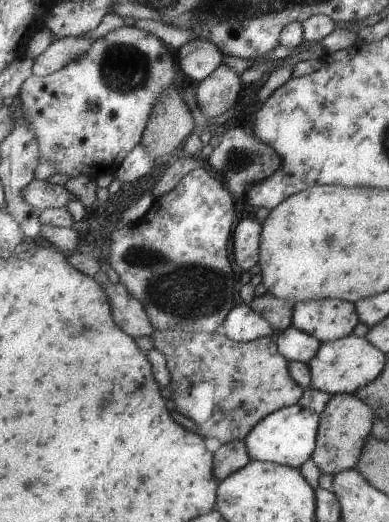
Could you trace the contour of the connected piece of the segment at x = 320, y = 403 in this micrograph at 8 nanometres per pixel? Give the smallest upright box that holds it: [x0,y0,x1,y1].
[246,388,333,468]

